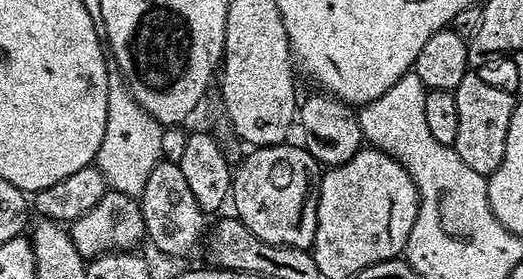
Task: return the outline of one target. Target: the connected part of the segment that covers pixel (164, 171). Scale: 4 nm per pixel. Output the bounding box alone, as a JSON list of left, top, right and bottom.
[139,161,207,258]

